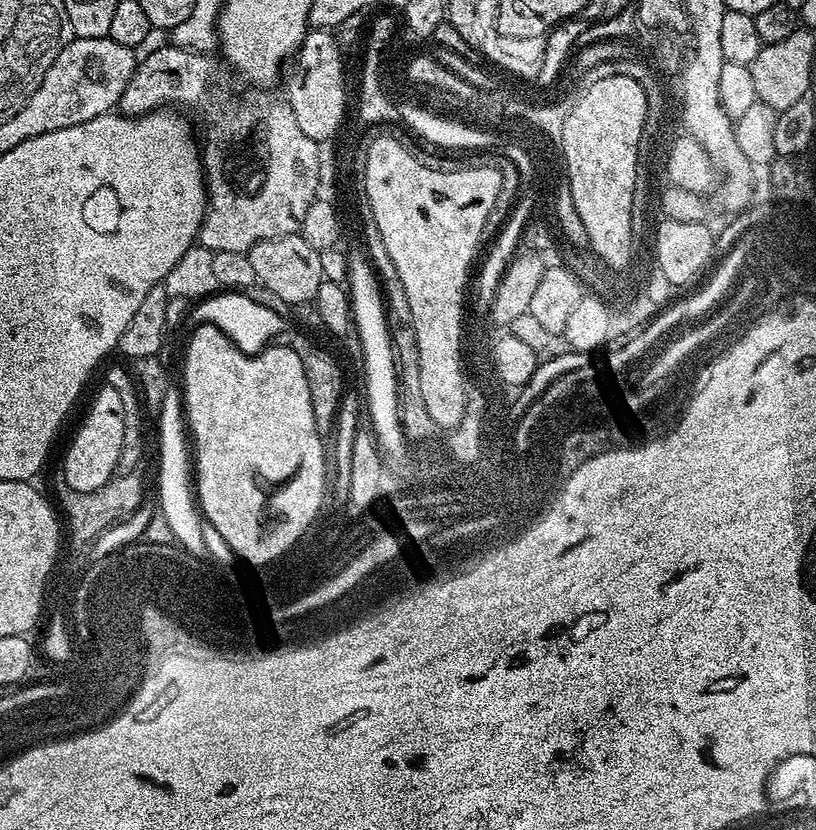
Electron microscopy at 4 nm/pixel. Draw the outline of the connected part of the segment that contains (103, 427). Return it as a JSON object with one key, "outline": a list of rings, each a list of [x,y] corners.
{"outline":[[[105,383],[103,387],[97,390],[84,421],[77,426],[76,433],[64,452],[63,483],[79,492],[89,492],[98,490],[98,486],[106,486],[106,482],[117,475],[121,467],[120,459],[123,458],[126,449],[126,414],[122,398],[112,384]]]}

